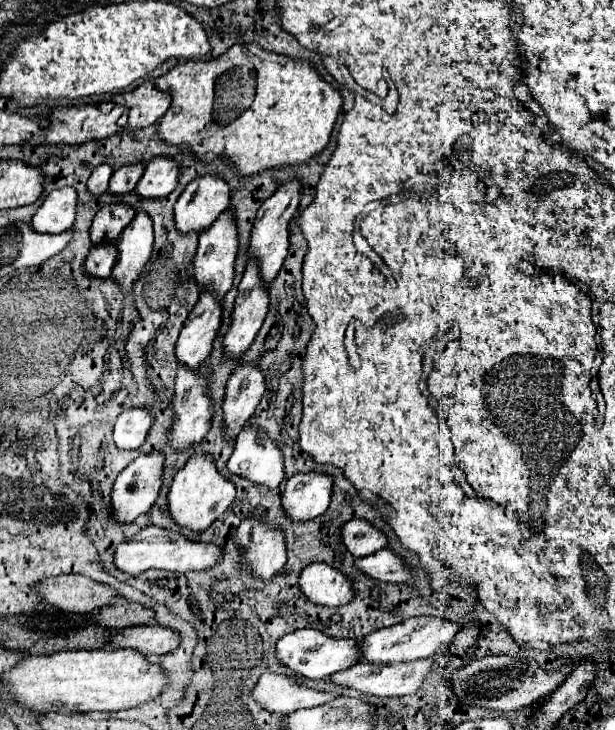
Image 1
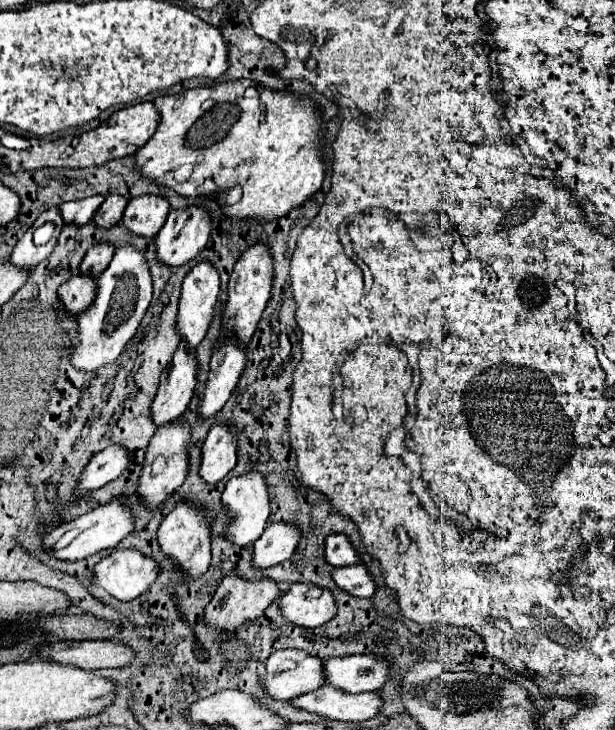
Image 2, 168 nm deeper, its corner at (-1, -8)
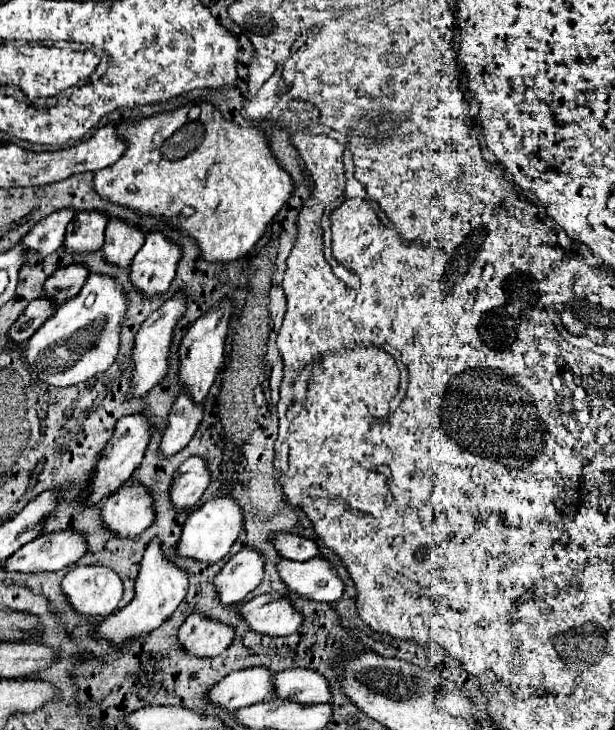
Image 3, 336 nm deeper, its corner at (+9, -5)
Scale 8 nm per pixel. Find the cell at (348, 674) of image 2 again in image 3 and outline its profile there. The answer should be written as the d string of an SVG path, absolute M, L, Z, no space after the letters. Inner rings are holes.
M286 669L274 675L274 687L278 697L292 699L304 705L330 703L332 691L328 679L314 669Z

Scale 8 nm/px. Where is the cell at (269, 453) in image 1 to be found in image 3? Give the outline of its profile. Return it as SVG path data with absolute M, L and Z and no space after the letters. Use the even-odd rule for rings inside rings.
M218 495L208 499L204 505L196 507L182 529L182 537L178 543L178 553L184 557L192 557L198 561L206 561L206 563L214 563L220 561L228 555L230 547L236 543L238 535L244 529L244 509L238 501L234 501L234 497L230 495Z

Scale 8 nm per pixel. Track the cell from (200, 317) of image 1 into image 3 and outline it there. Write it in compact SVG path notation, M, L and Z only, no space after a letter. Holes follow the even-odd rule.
M146 413L126 415L126 417L122 417L116 423L116 431L114 431L112 439L108 441L108 445L106 445L106 449L104 449L100 461L98 461L96 475L92 479L90 497L88 497L90 503L98 503L102 497L114 493L118 487L122 487L130 479L132 471L144 459L144 453L146 453L148 443L150 443L150 437L152 437L152 431L154 431L154 423L152 423L152 419Z

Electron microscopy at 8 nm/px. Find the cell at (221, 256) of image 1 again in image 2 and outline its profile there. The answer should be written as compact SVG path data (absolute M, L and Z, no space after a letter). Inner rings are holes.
M208 260L196 264L188 272L188 276L184 278L182 294L180 294L180 306L178 306L178 314L176 314L176 332L178 332L180 340L186 342L188 352L194 350L200 344L200 340L204 338L204 334L206 334L208 324L212 320L212 314L214 314L218 292L220 292L220 276L218 276L216 268Z

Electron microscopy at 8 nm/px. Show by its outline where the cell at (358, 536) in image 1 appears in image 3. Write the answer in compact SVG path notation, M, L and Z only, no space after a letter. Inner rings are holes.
M276 533L274 545L278 553L292 561L310 561L312 557L320 557L320 547L314 539L290 535L290 533Z

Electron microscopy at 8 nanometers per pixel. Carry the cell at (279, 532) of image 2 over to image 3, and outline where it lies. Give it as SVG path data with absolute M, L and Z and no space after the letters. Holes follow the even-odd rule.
M246 547L238 551L216 575L216 589L222 603L236 603L256 589L264 577L264 557L258 549Z

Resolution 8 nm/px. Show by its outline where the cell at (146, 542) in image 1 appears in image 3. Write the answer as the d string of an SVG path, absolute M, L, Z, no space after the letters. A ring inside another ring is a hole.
M78 565L62 581L72 607L84 615L110 615L124 593L120 575L104 565Z

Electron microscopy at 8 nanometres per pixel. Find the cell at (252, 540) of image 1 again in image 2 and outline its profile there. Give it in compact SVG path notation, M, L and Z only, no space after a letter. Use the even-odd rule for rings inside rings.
M232 572L224 576L210 604L204 608L204 624L218 632L234 632L238 626L258 620L264 614L264 610L272 604L272 600L276 600L278 596L280 592L274 580L268 580L268 578L266 580L244 580Z

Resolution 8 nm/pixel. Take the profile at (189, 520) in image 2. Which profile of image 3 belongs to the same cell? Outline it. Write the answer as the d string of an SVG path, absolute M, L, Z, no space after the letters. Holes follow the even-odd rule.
M152 539L146 547L142 567L140 567L140 573L136 577L136 595L134 595L134 599L124 609L118 609L110 617L106 617L98 625L98 635L102 639L112 641L114 645L122 645L126 639L132 639L132 637L138 637L142 633L154 631L156 627L160 627L176 611L176 607L186 597L186 593L188 593L188 573L182 567L174 565L164 555L160 539Z

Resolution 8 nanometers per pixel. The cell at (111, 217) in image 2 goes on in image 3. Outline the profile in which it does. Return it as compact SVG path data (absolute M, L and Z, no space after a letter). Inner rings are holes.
M80 211L66 229L66 251L96 251L104 245L104 227L108 215L104 211Z

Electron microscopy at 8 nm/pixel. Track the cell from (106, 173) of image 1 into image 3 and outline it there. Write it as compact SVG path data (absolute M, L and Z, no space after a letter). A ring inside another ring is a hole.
M70 207L54 211L50 213L50 217L44 217L42 221L38 221L22 241L30 245L30 253L42 253L42 255L52 253L62 247L66 227L74 215L76 211Z

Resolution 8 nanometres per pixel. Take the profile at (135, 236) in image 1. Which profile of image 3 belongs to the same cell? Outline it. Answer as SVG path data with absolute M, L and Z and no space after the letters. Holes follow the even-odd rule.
M90 273L80 293L74 299L64 301L28 341L24 353L34 367L34 373L38 373L38 379L54 387L68 387L106 371L118 357L126 309L128 297L120 281L112 275Z

